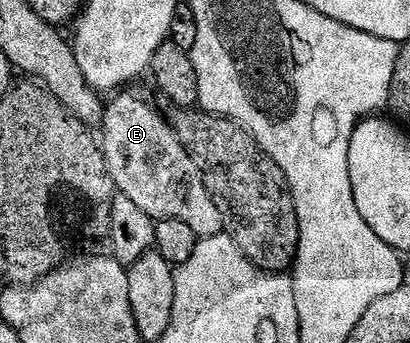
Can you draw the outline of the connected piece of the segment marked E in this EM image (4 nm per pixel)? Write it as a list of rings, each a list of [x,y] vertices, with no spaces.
[[[133,89],[122,90],[116,96],[118,99],[106,106],[103,116],[105,136],[102,134],[99,139],[101,150],[105,152],[107,169],[113,178],[114,188],[120,194],[131,197],[131,201],[135,201],[135,205],[139,205],[139,209],[143,209],[143,213],[147,213],[155,221],[159,219],[183,221],[196,233],[198,239],[222,234],[225,231],[223,217],[219,209],[215,209],[211,193],[207,193],[207,185],[203,181],[201,171],[195,165],[195,161],[191,161],[187,149],[183,149],[179,137],[174,133],[172,122],[166,116],[164,119],[143,96],[129,90]]]

